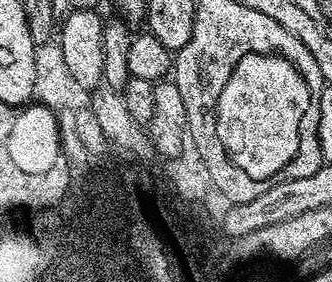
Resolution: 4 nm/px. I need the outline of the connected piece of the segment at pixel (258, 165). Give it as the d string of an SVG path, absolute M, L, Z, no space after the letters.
M306 46L298 48L298 52L286 52L286 48L246 48L242 52L228 82L217 98L217 110L215 112L217 138L225 150L226 158L232 162L238 170L244 174L262 181L291 162L299 150L300 122L308 106L314 103L312 90L309 88L310 80L306 80L306 72L298 68L298 64L315 64L311 52Z

